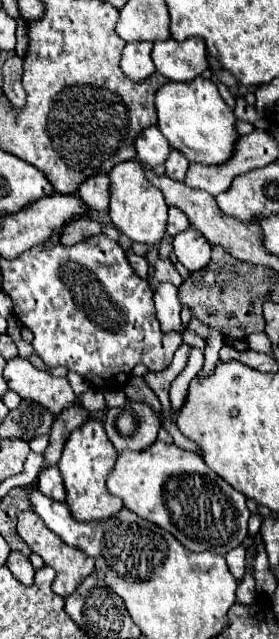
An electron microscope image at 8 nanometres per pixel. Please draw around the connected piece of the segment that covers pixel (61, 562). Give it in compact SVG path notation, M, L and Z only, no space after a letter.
M20 512L20 516L18 516L18 534L26 540L26 544L32 548L32 552L38 554L44 560L46 566L56 570L56 580L52 584L52 590L56 594L60 594L62 598L68 598L80 586L80 582L94 572L94 558L90 558L88 554L84 554L78 548L72 548L72 546L64 544L60 536L56 536L52 530L48 530L48 526L40 520L40 516L36 512Z

